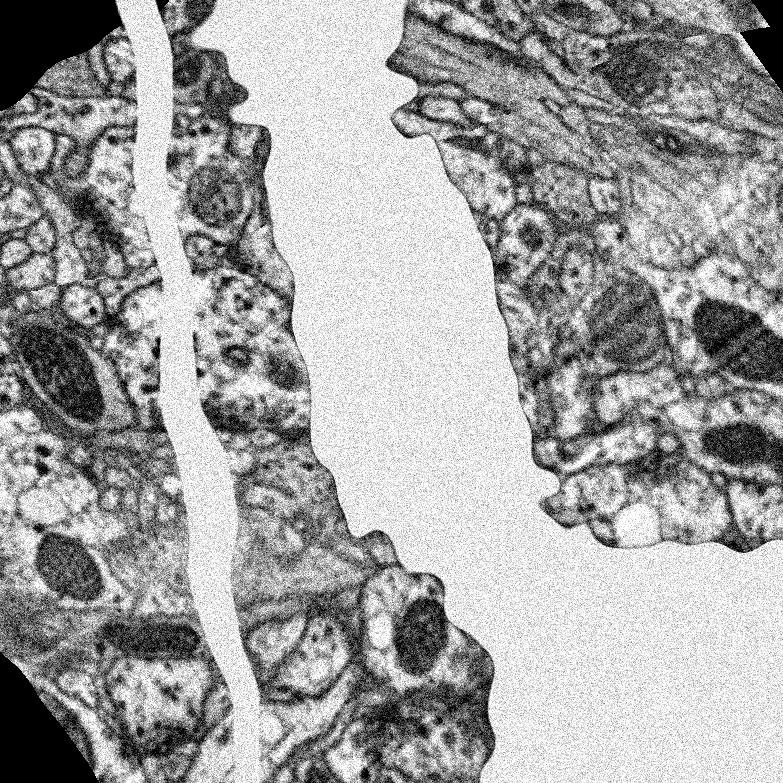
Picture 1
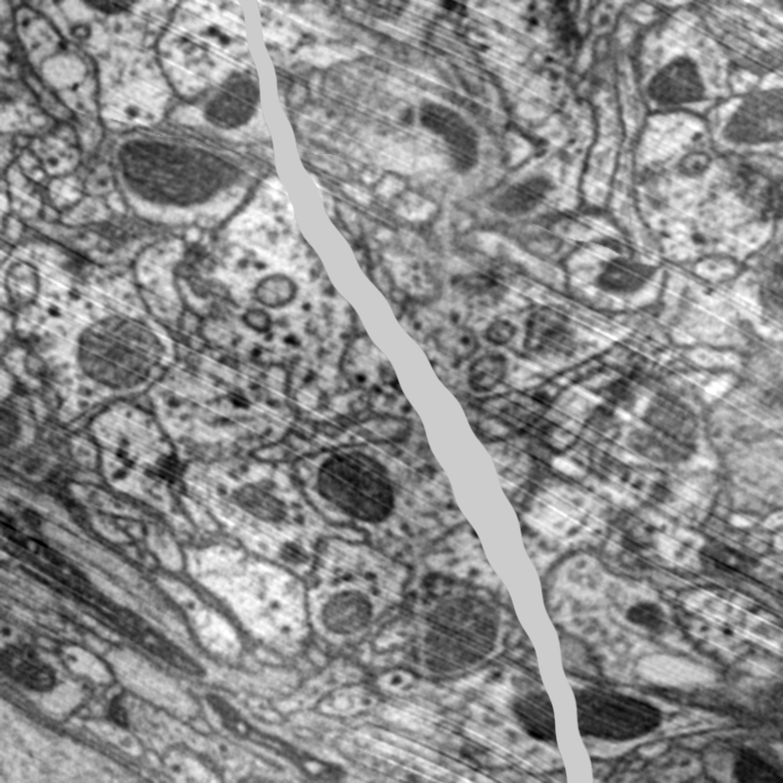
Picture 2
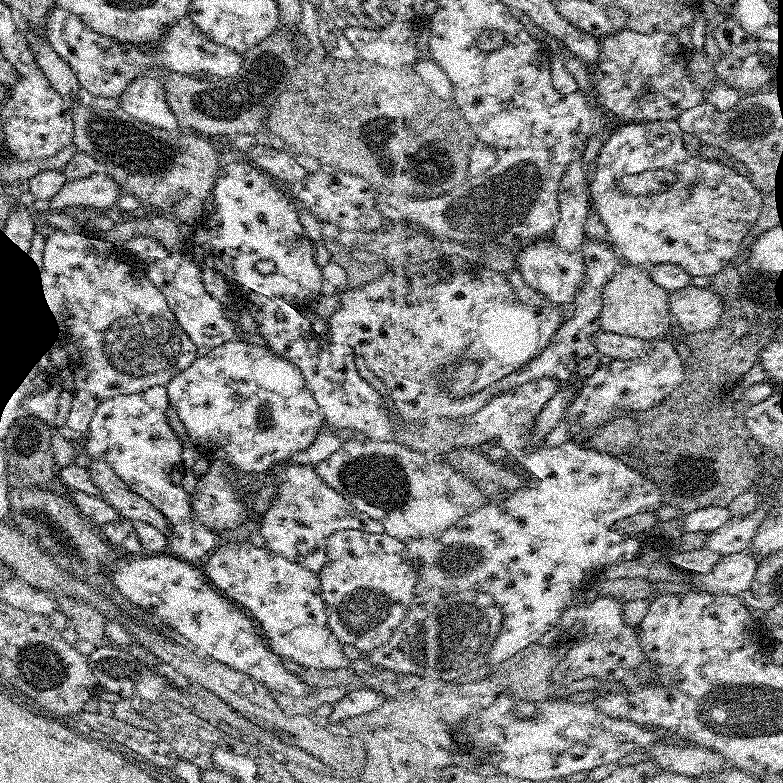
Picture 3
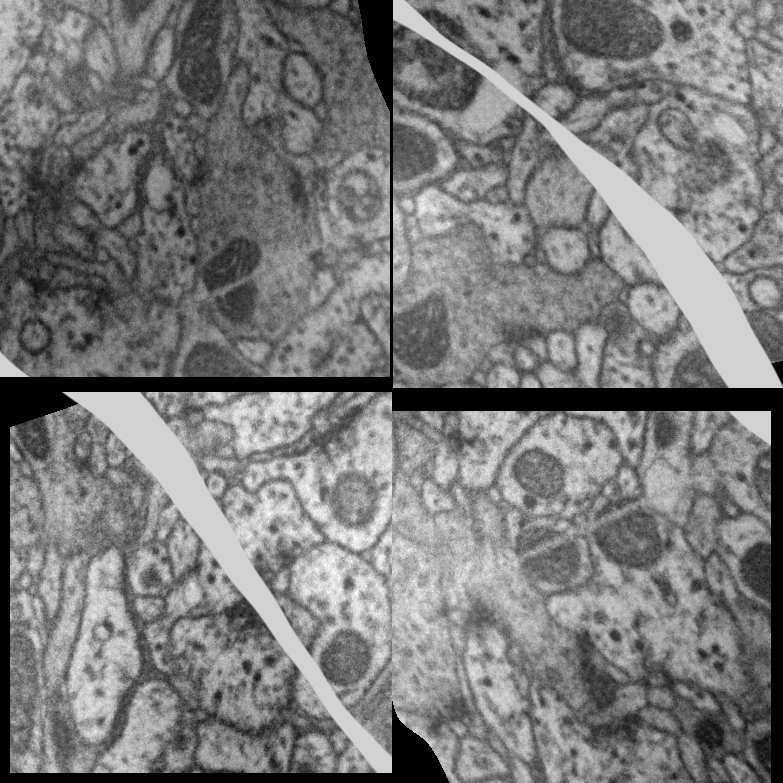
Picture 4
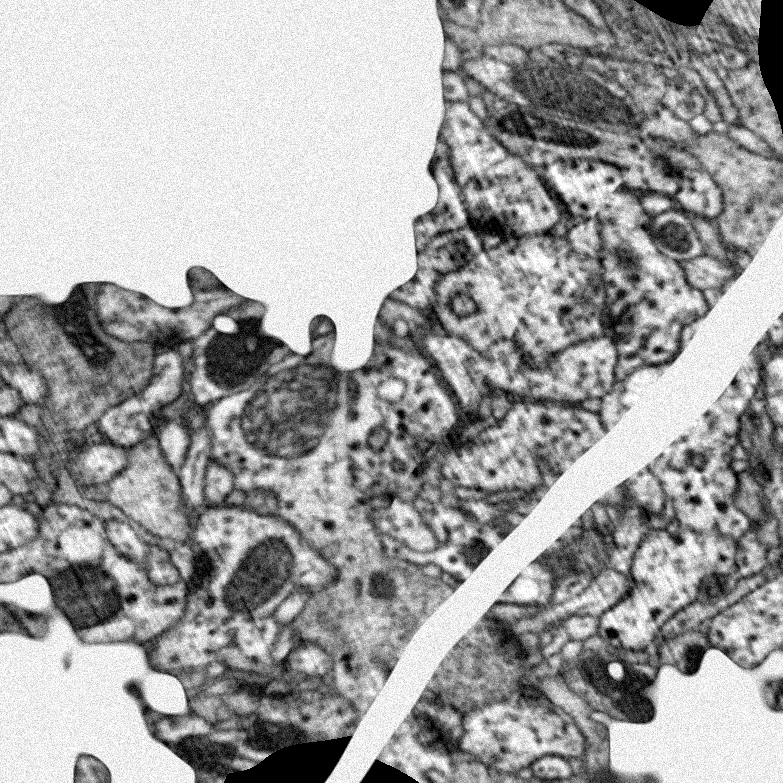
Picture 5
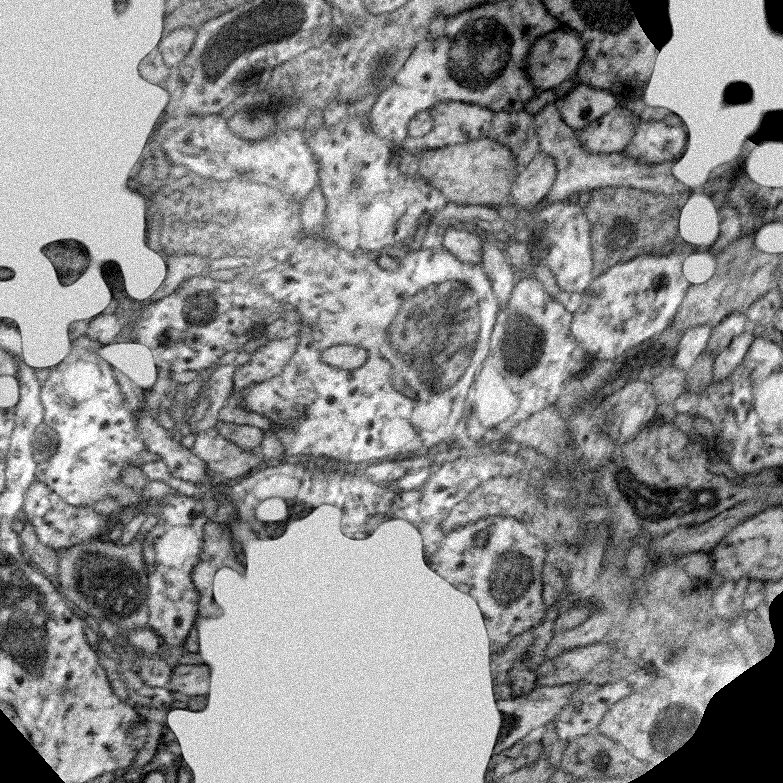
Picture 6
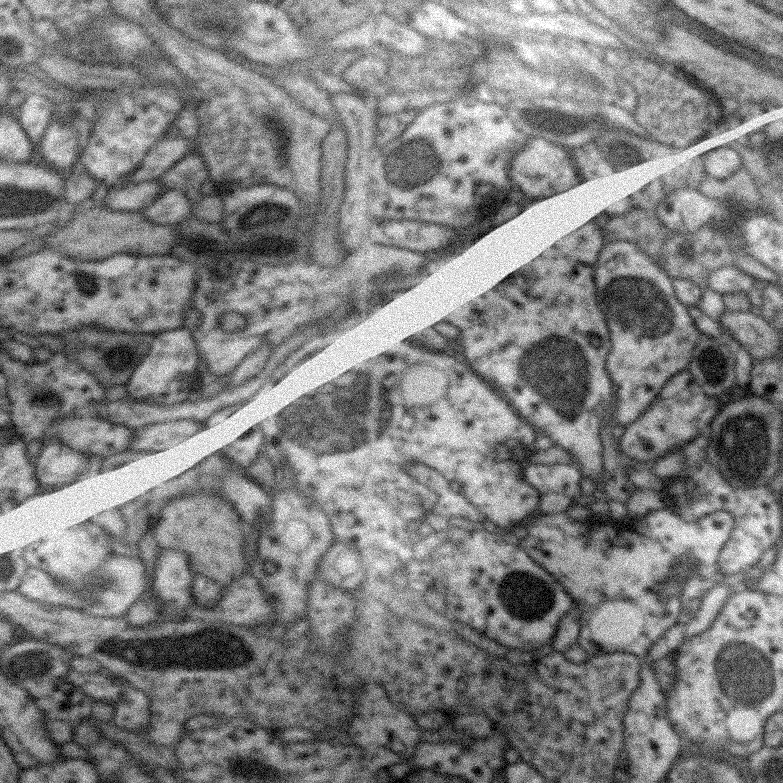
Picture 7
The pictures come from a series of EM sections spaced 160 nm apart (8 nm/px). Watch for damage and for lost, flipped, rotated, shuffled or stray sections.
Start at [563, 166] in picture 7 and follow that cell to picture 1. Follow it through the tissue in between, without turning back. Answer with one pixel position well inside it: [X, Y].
[478, 178]

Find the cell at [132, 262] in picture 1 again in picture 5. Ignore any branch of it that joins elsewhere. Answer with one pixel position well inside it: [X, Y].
[703, 495]

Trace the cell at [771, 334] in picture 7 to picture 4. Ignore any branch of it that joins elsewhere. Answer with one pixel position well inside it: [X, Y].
[182, 543]

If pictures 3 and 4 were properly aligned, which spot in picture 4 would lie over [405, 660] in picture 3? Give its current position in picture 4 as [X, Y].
[516, 530]

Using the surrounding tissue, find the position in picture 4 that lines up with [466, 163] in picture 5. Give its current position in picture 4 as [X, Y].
[502, 432]

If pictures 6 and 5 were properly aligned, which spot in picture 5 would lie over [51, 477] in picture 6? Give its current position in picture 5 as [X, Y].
[729, 554]

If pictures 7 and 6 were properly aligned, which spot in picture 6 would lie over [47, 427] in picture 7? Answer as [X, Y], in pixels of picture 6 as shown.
[610, 127]

